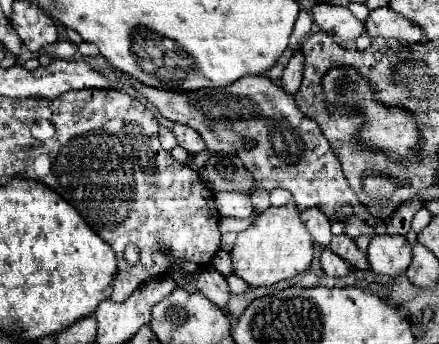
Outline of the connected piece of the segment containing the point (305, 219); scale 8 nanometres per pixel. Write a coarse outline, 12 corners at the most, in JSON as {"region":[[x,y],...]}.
{"region":[[316,209],[302,211],[312,239],[328,247],[330,219]]}

